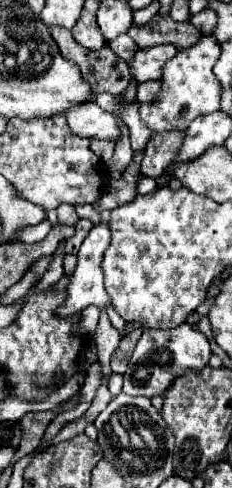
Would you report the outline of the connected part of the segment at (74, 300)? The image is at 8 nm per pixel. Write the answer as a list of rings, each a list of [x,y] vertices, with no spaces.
[[[100,222],[94,224],[94,228],[88,232],[88,236],[84,238],[80,250],[78,250],[78,264],[74,274],[70,276],[70,282],[66,286],[66,298],[64,302],[56,308],[58,318],[68,318],[74,316],[76,312],[80,312],[80,308],[86,308],[90,304],[96,304],[100,308],[104,308],[108,304],[108,294],[104,290],[104,274],[102,274],[102,258],[106,248],[110,246],[110,224],[108,222]]]

